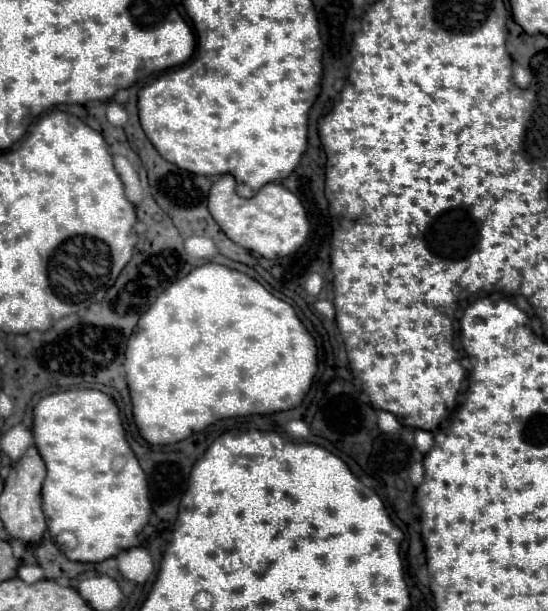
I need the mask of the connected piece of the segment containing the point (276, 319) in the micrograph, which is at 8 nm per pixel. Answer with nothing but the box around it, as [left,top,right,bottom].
[123,263,317,445]

